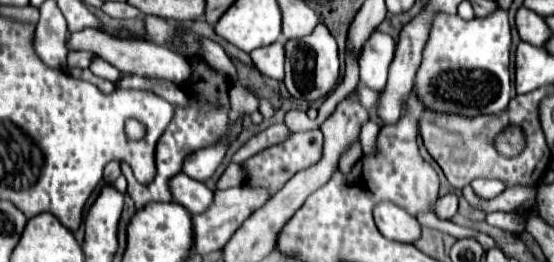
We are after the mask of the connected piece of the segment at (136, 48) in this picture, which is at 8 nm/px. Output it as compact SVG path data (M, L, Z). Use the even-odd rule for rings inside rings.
M85 28L81 32L73 32L69 36L69 48L71 50L87 50L87 52L93 52L99 58L103 58L105 62L113 64L119 72L135 74L135 76L167 78L167 80L171 80L171 82L175 82L179 86L191 74L189 62L183 56L179 56L179 54L175 54L175 52L163 48L163 46L157 46L157 44L153 44L149 40L117 40L117 38L113 38L113 36L109 36L109 34L101 32L101 30L95 30L95 28Z

